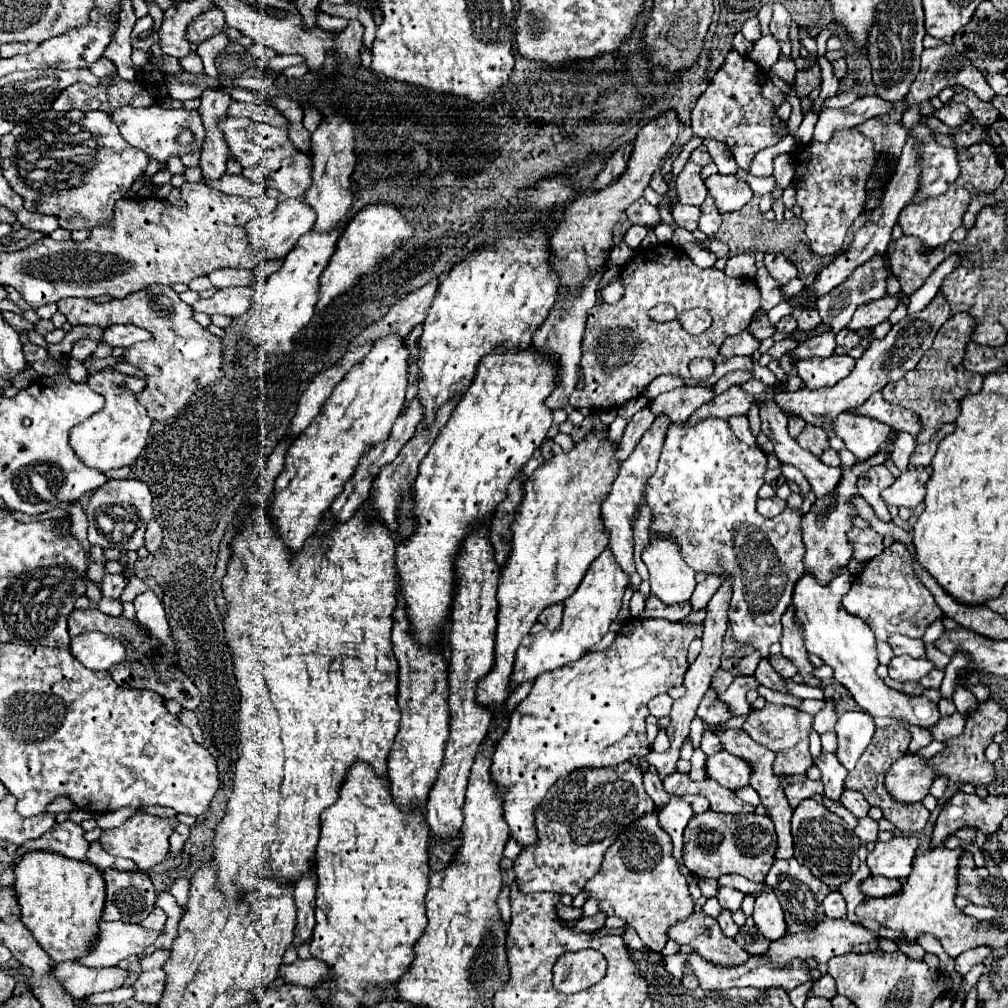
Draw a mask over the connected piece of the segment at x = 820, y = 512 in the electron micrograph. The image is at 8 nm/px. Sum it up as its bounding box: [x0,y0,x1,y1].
[803,453,885,583]

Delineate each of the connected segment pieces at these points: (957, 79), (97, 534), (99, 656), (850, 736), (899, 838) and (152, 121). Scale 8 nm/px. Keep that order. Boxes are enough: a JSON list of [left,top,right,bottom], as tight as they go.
[[905,43,995,105],[85,479,153,551],[69,631,125,671],[835,711,875,771],[867,835,919,877],[113,105,205,169]]

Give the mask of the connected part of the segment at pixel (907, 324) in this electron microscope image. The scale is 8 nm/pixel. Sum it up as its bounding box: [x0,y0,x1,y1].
[775,291,949,437]

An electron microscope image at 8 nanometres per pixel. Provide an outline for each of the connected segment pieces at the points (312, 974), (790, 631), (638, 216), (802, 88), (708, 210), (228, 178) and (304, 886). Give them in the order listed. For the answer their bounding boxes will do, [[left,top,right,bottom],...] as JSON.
[[279,959,329,987],[781,607,823,689],[627,197,659,227],[795,65,821,97],[699,197,721,235],[207,175,263,197],[291,873,317,949]]

